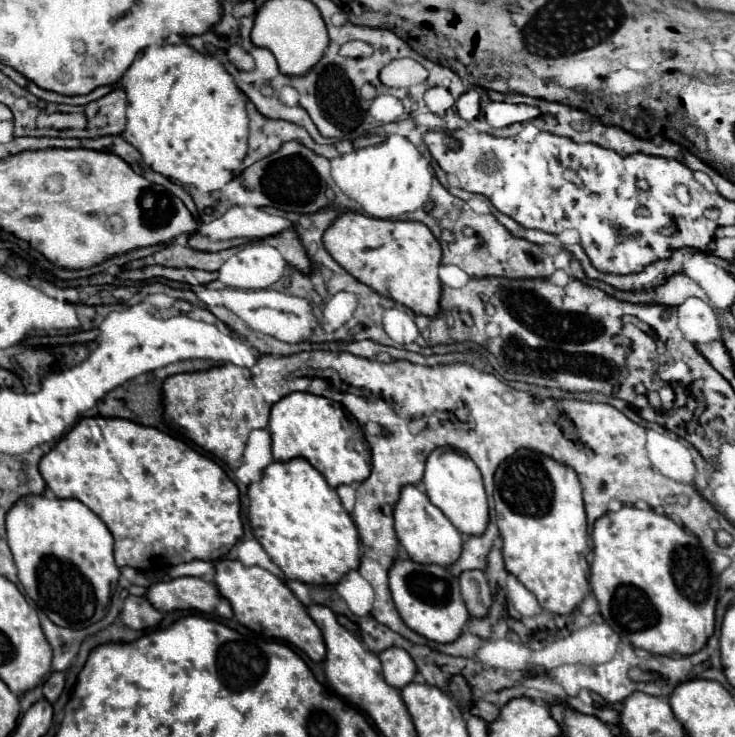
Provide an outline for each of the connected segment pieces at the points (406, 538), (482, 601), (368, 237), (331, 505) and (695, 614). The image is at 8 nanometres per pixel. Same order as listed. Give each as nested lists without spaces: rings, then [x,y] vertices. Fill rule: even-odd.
[[[407,485],[401,491],[401,499],[395,505],[395,533],[399,537],[399,543],[407,551],[411,561],[419,561],[421,565],[453,565],[463,547],[461,533],[453,527],[453,523],[429,501],[429,497],[423,493],[421,487]]]
[[[465,571],[461,573],[459,583],[461,583],[461,595],[467,605],[469,615],[475,619],[485,619],[493,603],[485,573],[483,571]]]
[[[343,213],[323,235],[325,249],[357,281],[409,307],[415,315],[437,317],[441,301],[441,245],[433,233],[417,221],[375,219],[359,213]]]
[[[291,459],[287,463],[273,461],[265,469],[263,479],[249,485],[249,521],[253,525],[255,539],[291,581],[307,585],[335,585],[351,569],[359,567],[359,533],[355,523],[343,509],[335,489],[331,489],[323,475],[305,459]]]
[[[621,507],[617,513],[605,513],[595,521],[593,529],[593,563],[591,563],[591,591],[599,601],[603,619],[627,639],[635,649],[645,649],[653,655],[683,655],[699,653],[707,645],[715,629],[717,579],[711,575],[709,561],[703,561],[699,539],[675,525],[669,517],[657,515],[653,509]]]

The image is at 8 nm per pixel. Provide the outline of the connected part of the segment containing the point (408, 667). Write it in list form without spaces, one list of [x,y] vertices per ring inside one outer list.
[[[397,647],[385,649],[379,653],[379,659],[383,663],[383,677],[391,687],[403,689],[415,679],[417,667],[405,649],[397,649]]]

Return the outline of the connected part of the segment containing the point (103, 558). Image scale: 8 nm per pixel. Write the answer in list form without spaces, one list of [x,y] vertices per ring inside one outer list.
[[[45,495],[21,497],[7,513],[7,541],[13,553],[19,581],[25,593],[35,601],[35,605],[59,627],[83,629],[105,617],[111,583],[119,581],[121,571],[113,559],[113,535],[107,525],[81,501],[75,499],[55,499]]]

